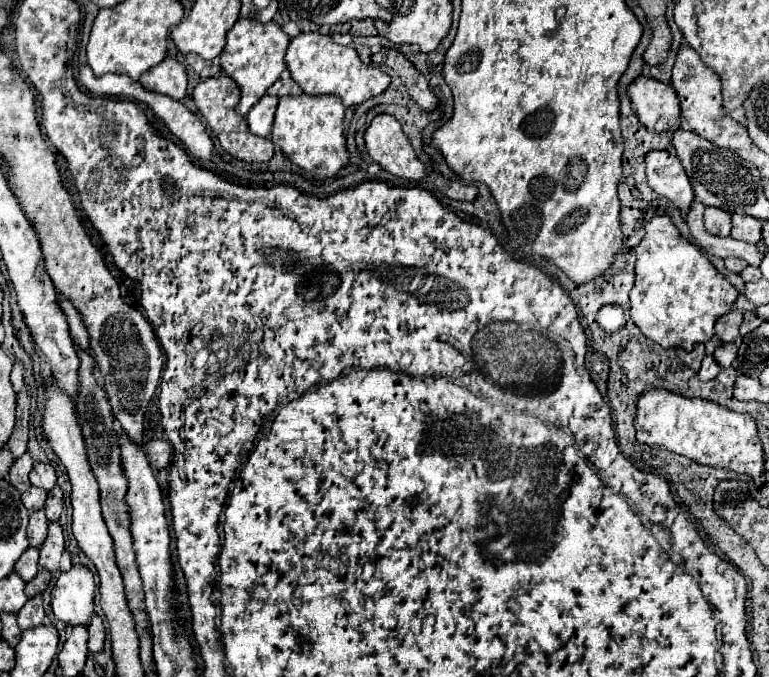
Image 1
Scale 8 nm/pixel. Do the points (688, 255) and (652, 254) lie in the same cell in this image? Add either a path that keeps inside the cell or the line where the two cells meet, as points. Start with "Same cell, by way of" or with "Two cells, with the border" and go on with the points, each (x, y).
Same cell, by way of (670, 255)

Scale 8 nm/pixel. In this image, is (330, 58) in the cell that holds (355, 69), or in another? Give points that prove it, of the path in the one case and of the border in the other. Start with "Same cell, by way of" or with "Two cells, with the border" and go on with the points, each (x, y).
Same cell, by way of (354, 61)

